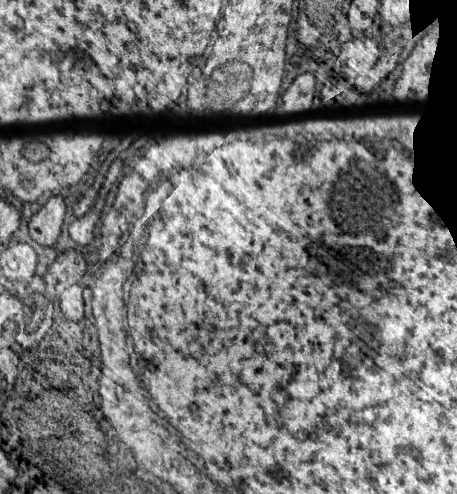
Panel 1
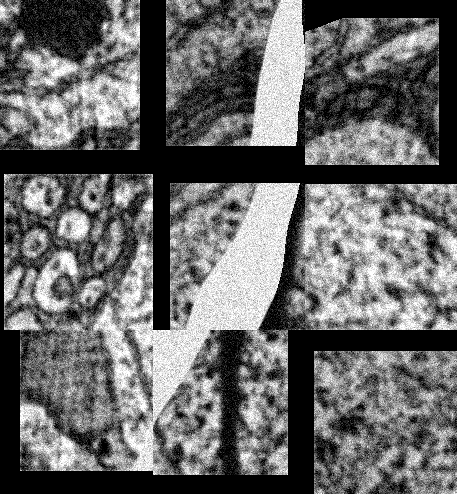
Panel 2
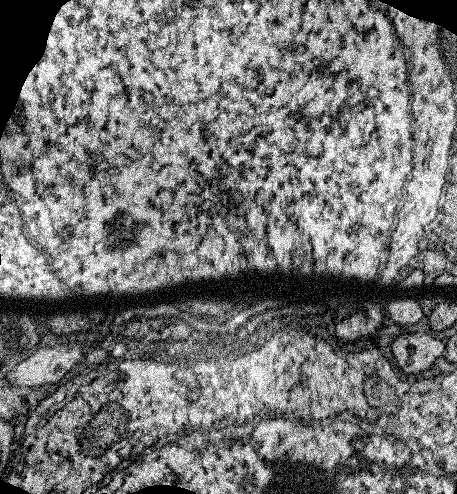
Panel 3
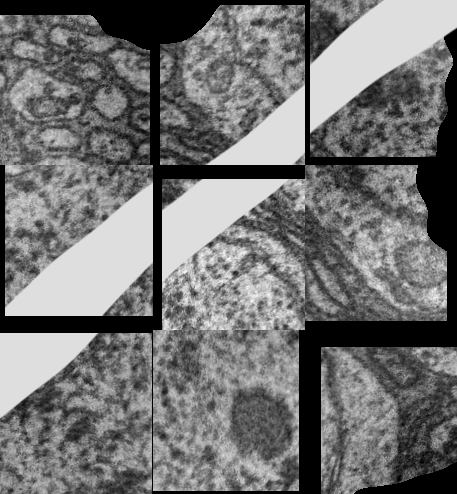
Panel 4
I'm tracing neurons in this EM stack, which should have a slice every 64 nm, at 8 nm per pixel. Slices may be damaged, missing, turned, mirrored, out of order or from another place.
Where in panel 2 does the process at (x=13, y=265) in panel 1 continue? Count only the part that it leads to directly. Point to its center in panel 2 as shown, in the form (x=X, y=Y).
(x=74, y=226)

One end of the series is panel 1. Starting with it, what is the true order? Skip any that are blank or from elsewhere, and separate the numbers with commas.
1, 4, 3, 2

